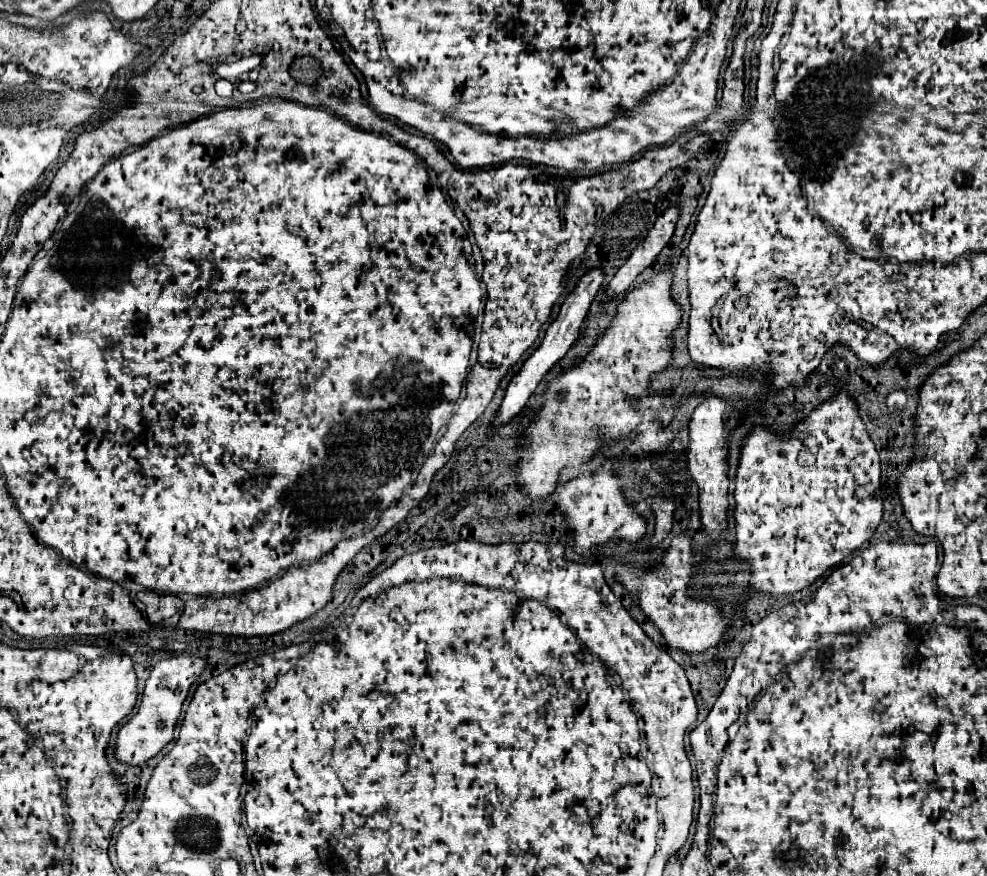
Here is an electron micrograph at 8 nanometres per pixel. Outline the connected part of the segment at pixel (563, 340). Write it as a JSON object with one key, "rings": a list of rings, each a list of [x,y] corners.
{"rings":[[[598,267],[590,269],[586,275],[582,275],[582,277],[578,279],[576,287],[572,289],[572,293],[570,293],[570,295],[566,297],[566,301],[562,303],[558,317],[548,325],[546,337],[542,339],[540,347],[526,359],[526,363],[522,365],[520,373],[510,381],[510,385],[508,385],[508,389],[506,389],[506,395],[504,395],[504,401],[502,401],[502,407],[500,407],[500,411],[498,411],[498,419],[496,419],[494,427],[500,427],[500,425],[508,423],[514,415],[518,415],[518,413],[522,411],[522,407],[526,405],[528,397],[534,393],[534,389],[538,387],[538,383],[540,383],[540,379],[546,375],[546,371],[548,371],[558,359],[562,359],[562,357],[566,355],[566,351],[572,347],[572,343],[578,339],[580,329],[582,329],[582,323],[584,323],[584,319],[586,319],[586,315],[588,315],[588,309],[590,309],[590,305],[592,305],[596,293],[598,293],[602,281],[604,281],[604,271],[598,269]]]}

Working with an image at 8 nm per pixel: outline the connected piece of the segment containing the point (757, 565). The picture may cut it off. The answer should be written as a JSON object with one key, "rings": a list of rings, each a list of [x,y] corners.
{"rings":[[[836,361],[834,377],[838,379],[836,388],[840,393],[804,417],[804,421],[792,429],[788,441],[780,441],[766,427],[756,427],[742,447],[734,491],[738,535],[736,555],[752,565],[750,587],[770,593],[772,597],[790,595],[812,585],[820,575],[840,565],[852,551],[866,543],[882,521],[880,459],[858,417],[856,401],[844,391],[848,377],[844,361]]]}

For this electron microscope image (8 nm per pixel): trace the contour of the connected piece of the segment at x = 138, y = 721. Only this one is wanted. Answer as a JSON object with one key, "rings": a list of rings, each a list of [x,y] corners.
{"rings":[[[178,655],[170,657],[166,661],[156,663],[156,667],[150,673],[150,679],[146,681],[146,689],[138,707],[138,713],[134,719],[130,719],[120,731],[118,731],[118,743],[116,743],[116,757],[124,763],[144,763],[158,755],[172,739],[174,739],[174,727],[182,709],[182,703],[188,695],[190,685],[206,671],[208,659],[194,657],[194,655]]]}

